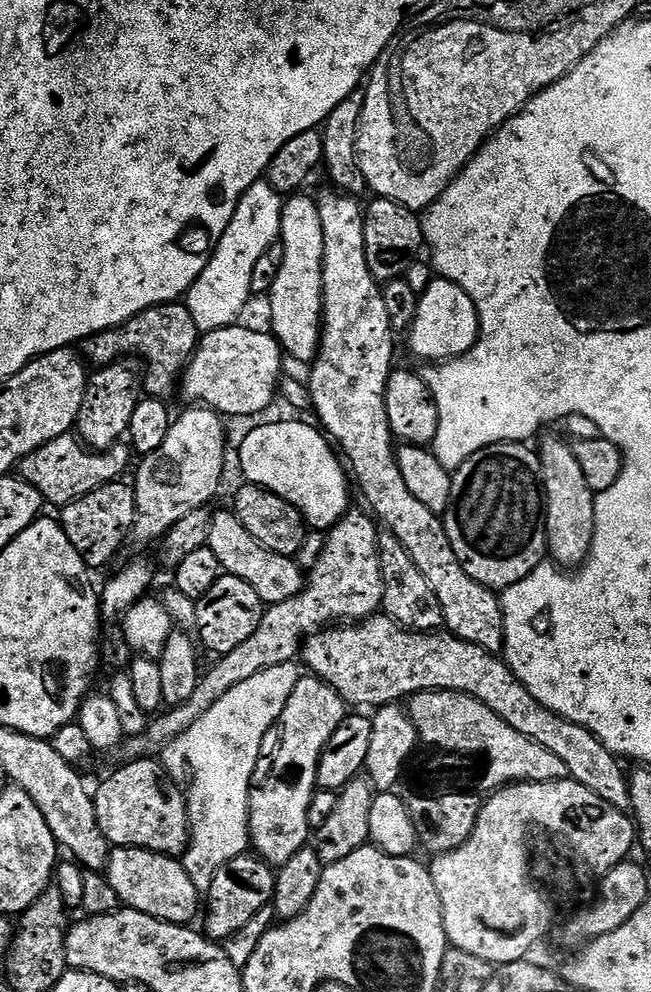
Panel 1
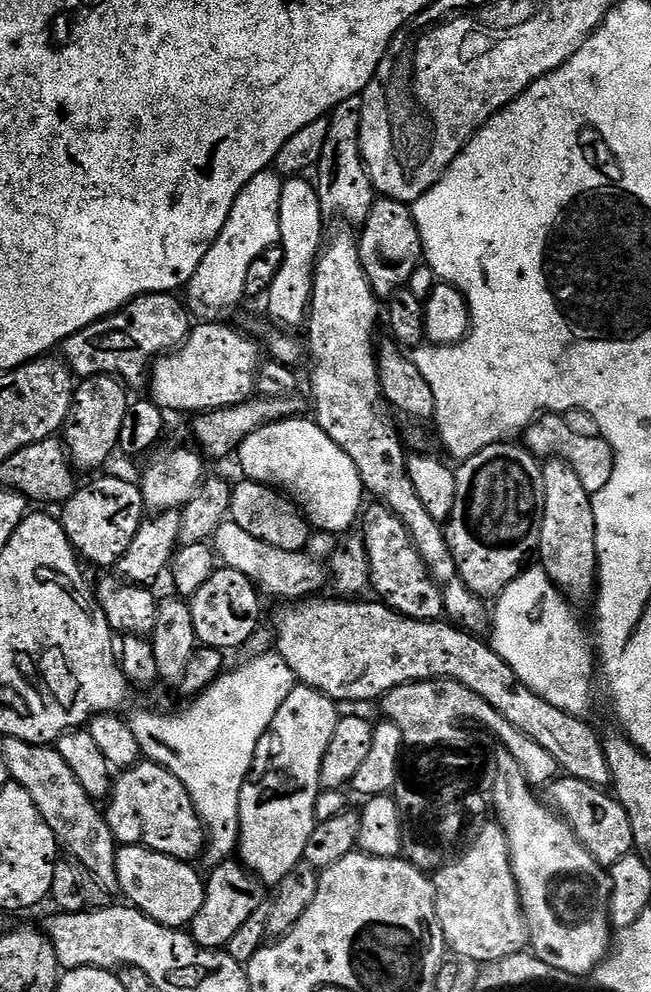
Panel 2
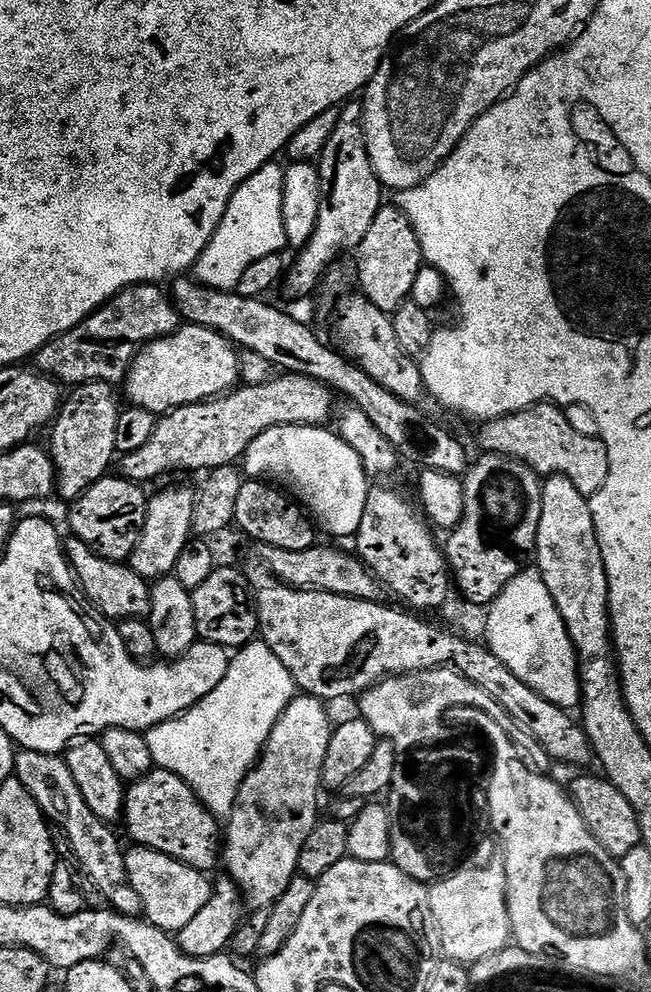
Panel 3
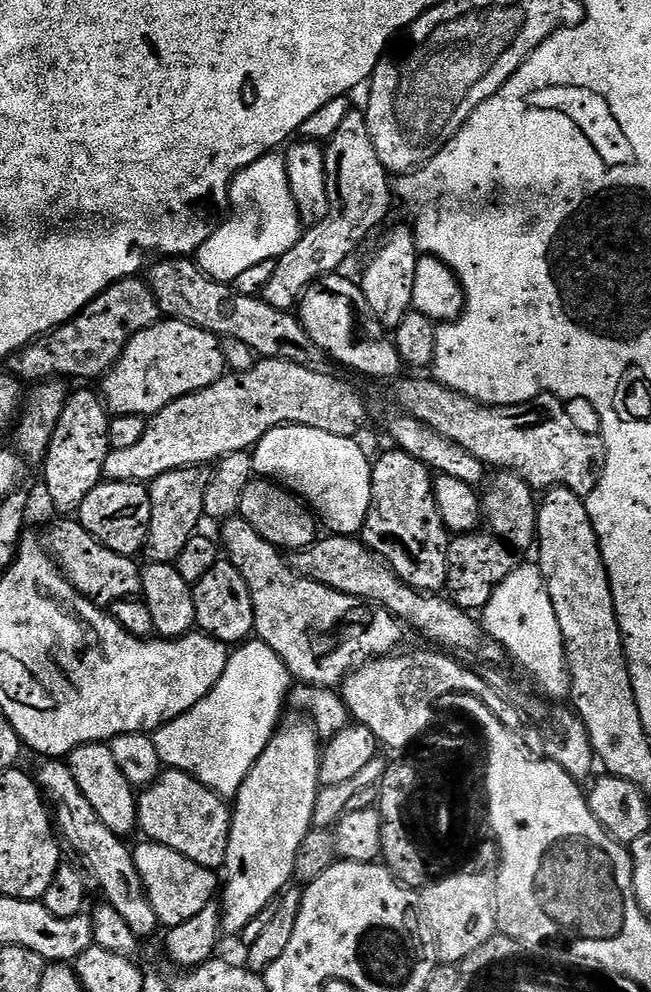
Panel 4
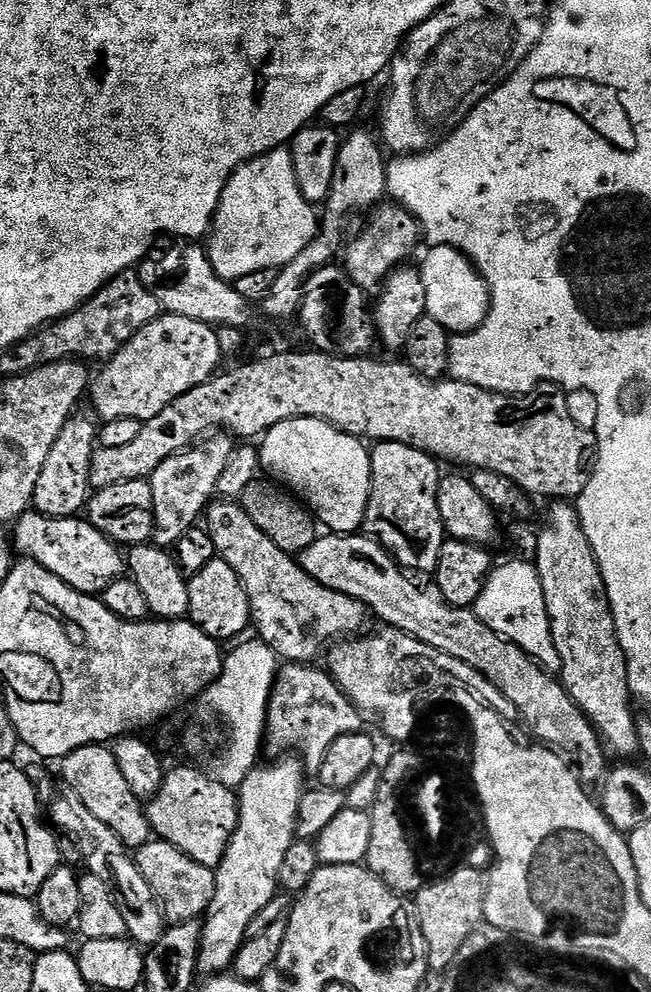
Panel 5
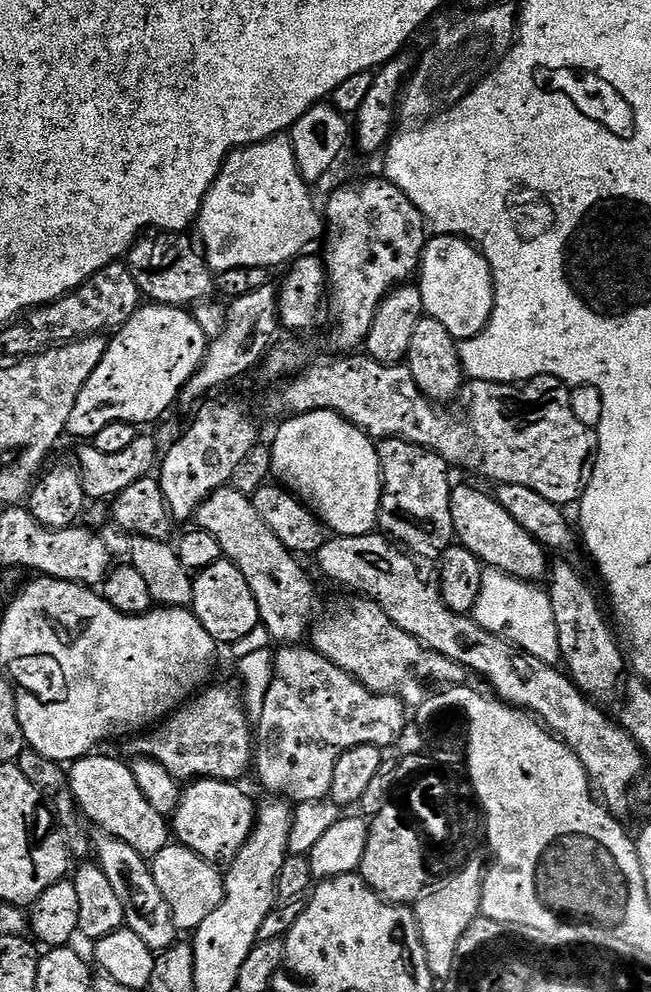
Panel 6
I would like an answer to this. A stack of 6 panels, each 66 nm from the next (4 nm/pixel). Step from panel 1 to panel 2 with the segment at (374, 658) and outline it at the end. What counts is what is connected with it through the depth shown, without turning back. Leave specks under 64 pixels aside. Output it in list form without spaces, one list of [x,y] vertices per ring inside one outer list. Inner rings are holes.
[[[331,598],[332,600],[320,600],[317,599],[315,602],[308,602],[305,603],[303,606],[301,606],[299,603],[292,602],[289,603],[287,606],[281,607],[284,608],[281,610],[280,613],[276,616],[276,628],[274,627],[274,648],[275,651],[278,653],[281,660],[284,660],[286,662],[286,666],[290,666],[290,670],[295,674],[297,681],[303,687],[306,688],[313,688],[314,690],[318,690],[322,694],[326,694],[331,700],[337,701],[337,702],[343,702],[343,700],[376,700],[379,701],[383,696],[385,696],[390,690],[394,690],[398,686],[402,686],[403,684],[413,684],[414,682],[422,682],[423,680],[453,680],[454,682],[458,682],[462,686],[466,686],[470,690],[474,690],[474,694],[478,694],[478,698],[486,698],[486,702],[490,702],[490,706],[494,706],[494,710],[498,710],[498,714],[502,714],[502,718],[506,718],[506,722],[510,722],[510,726],[514,726],[514,730],[522,730],[522,734],[526,734],[526,738],[530,738],[534,742],[538,742],[538,746],[542,746],[542,750],[546,750],[549,752],[554,759],[558,762],[558,766],[560,767],[561,773],[565,777],[574,779],[574,780],[581,780],[582,782],[586,782],[587,784],[593,784],[595,788],[602,788],[607,789],[609,785],[612,783],[612,775],[610,774],[610,766],[606,762],[606,754],[604,753],[604,746],[602,743],[602,736],[601,733],[596,733],[594,729],[591,728],[590,725],[587,724],[587,719],[578,717],[578,716],[571,716],[570,714],[566,714],[566,710],[558,710],[558,706],[550,706],[550,702],[546,702],[546,698],[538,698],[538,694],[534,694],[534,690],[530,690],[526,686],[526,682],[522,682],[522,678],[518,678],[518,674],[514,674],[514,670],[510,670],[510,666],[506,666],[506,662],[503,660],[502,657],[500,657],[497,652],[495,652],[492,649],[491,643],[485,642],[484,644],[479,635],[473,634],[471,632],[465,632],[463,628],[457,628],[455,624],[451,622],[441,622],[440,620],[411,620],[410,618],[406,618],[405,616],[400,616],[396,611],[393,610],[393,608],[388,607],[387,604],[383,602],[375,602],[376,604],[356,604],[360,602],[353,602],[351,599],[348,598]]]

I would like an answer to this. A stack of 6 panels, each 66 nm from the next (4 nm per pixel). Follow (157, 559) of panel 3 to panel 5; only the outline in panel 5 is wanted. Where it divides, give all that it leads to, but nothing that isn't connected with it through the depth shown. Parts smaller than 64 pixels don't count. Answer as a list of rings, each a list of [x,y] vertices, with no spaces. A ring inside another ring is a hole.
[[[212,434],[195,443],[187,452],[179,452],[158,470],[150,478],[152,493],[154,494],[154,508],[156,514],[156,534],[154,543],[156,547],[165,550],[171,549],[186,534],[186,530],[197,527],[196,520],[205,515],[210,501],[217,495],[218,480],[222,478],[222,472],[226,470],[228,459],[234,451],[234,440],[228,434]]]

